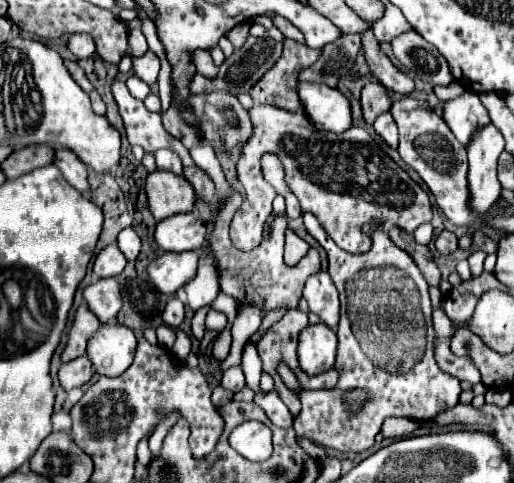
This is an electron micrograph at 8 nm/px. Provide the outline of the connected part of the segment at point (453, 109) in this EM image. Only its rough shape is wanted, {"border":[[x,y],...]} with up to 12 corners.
{"border":[[466,91],[444,105],[444,121],[468,147],[490,123],[478,95]]}

